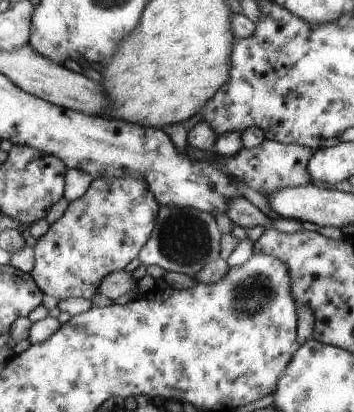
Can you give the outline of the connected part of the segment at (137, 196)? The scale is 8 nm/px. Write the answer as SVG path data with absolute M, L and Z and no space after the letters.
M136 175L94 178L88 191L80 199L72 201L66 213L56 223L52 223L48 231L36 241L36 246L33 248L35 265L31 272L35 277L36 286L46 297L54 297L58 301L70 297L92 300L99 292L103 279L113 272L124 270L128 263L138 258L140 249L146 245L160 210L155 194L150 184Z

